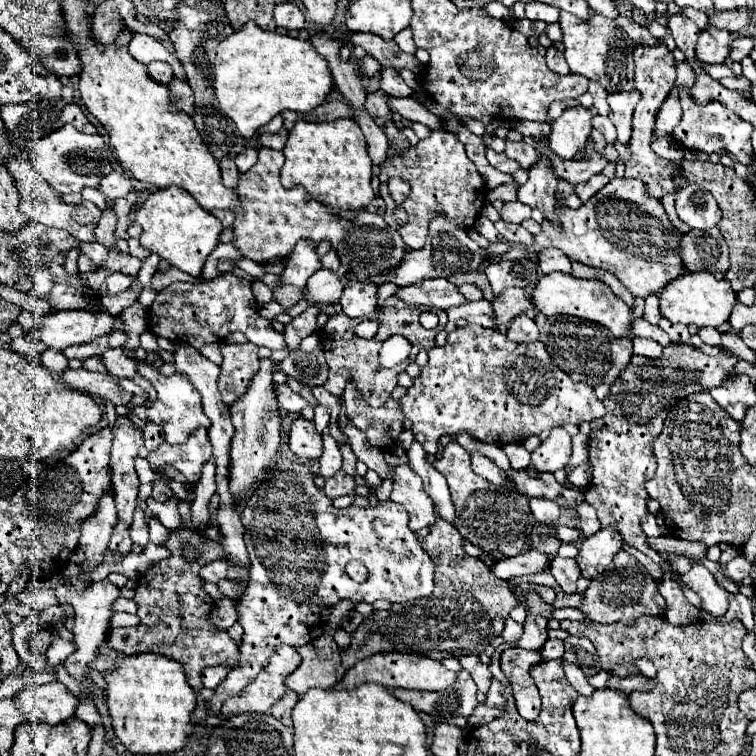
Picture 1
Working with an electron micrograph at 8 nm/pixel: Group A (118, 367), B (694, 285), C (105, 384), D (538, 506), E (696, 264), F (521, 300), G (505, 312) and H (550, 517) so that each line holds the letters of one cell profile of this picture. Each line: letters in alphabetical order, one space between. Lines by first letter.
A
B
C
D H
E
F G

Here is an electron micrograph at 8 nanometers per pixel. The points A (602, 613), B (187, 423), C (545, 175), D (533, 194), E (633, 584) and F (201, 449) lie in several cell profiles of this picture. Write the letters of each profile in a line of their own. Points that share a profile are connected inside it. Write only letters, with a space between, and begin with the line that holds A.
A E
B
C D
F

